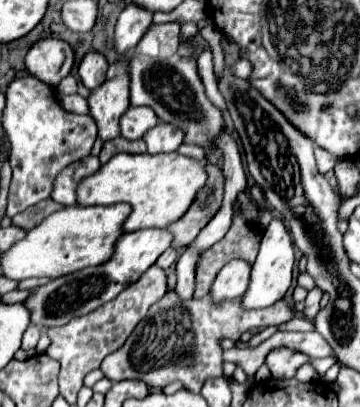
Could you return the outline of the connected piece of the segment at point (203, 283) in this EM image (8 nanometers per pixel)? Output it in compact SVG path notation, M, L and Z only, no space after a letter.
M236 200L234 220L228 234L220 242L216 242L212 248L204 250L200 256L200 262L196 266L194 298L202 298L208 294L212 280L216 278L216 274L226 262L240 258L240 260L246 260L248 264L254 264L260 240L262 240L262 232L254 224L248 224L248 220L242 216L240 202Z

